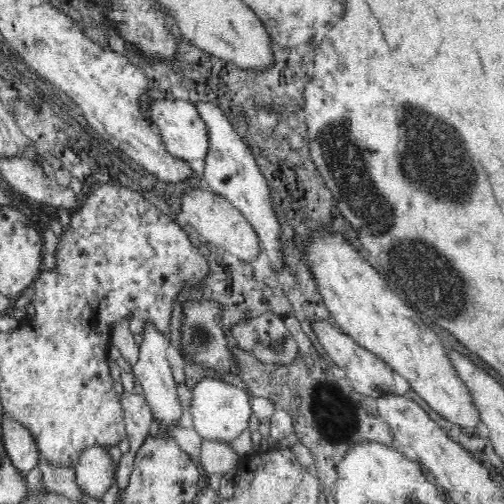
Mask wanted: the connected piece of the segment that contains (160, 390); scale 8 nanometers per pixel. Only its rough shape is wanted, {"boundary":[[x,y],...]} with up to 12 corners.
{"boundary":[[149,323],[133,373],[165,428],[184,409],[167,358],[168,334]]}

